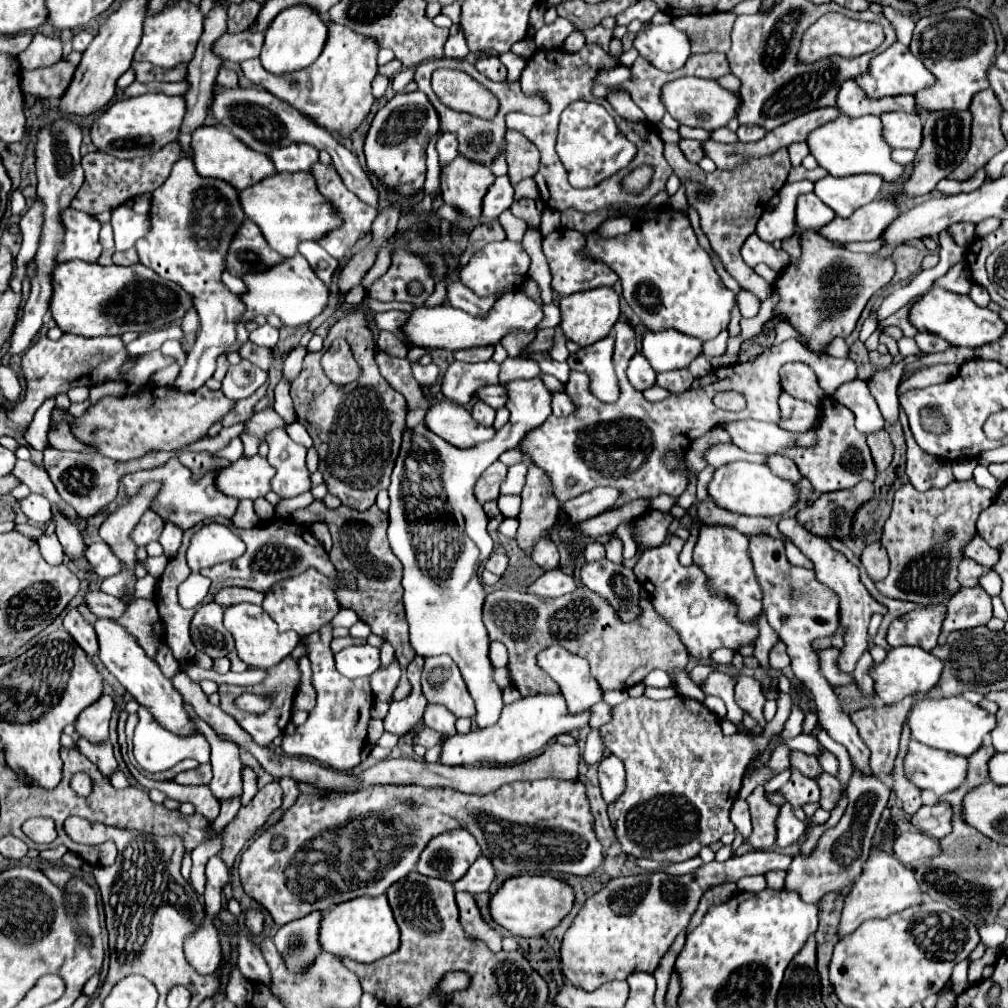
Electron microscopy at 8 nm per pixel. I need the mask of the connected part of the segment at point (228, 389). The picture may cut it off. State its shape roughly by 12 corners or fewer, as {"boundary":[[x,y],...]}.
{"boundary":[[242,360],[230,366],[222,392],[230,400],[252,396],[268,372]]}

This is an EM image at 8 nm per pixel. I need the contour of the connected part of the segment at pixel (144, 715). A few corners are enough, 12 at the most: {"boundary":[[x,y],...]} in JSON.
{"boundary":[[140,706],[134,758],[146,772],[184,758],[200,764],[210,748],[200,736],[176,736]]}

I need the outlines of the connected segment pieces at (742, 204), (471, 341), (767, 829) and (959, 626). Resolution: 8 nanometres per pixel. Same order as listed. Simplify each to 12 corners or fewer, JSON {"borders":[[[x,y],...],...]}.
{"borders":[[[678,144],[664,158],[726,272],[766,300],[740,256],[792,168],[788,150],[706,174]],[[508,292],[486,318],[448,304],[416,308],[400,332],[428,354],[536,330],[542,310]],[[764,788],[748,798],[754,832],[748,838],[758,850],[776,842],[776,804]],[[960,588],[948,602],[938,644],[992,618],[990,596]]]}

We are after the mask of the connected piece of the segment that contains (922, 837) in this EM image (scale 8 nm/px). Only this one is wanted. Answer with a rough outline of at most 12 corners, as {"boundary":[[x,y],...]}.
{"boundary":[[920,832],[894,840],[894,854],[912,868],[938,854],[938,840]]}

